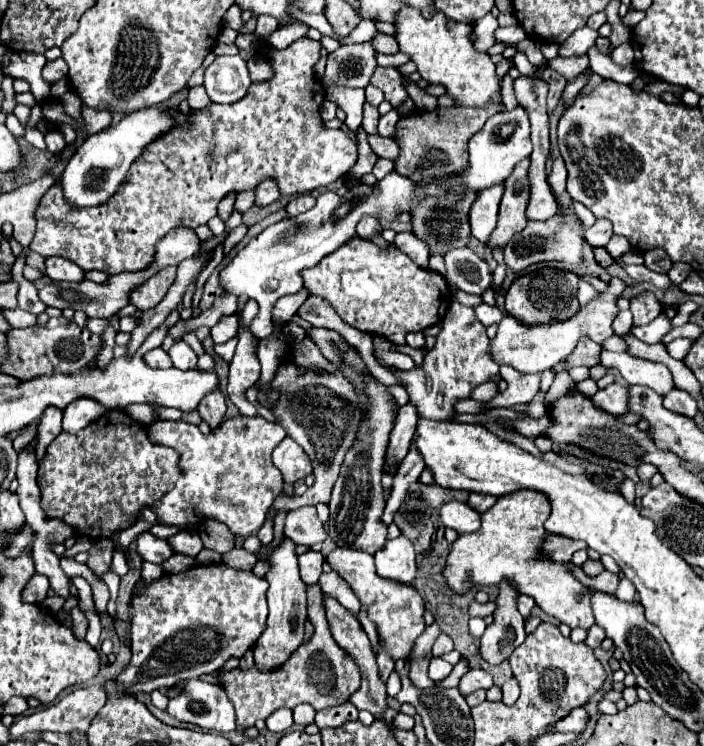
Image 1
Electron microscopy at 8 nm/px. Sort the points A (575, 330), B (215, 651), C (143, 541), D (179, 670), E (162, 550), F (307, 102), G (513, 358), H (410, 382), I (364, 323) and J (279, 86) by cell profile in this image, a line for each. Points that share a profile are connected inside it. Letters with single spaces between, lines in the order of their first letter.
A G
B D
C E
F J
H
I

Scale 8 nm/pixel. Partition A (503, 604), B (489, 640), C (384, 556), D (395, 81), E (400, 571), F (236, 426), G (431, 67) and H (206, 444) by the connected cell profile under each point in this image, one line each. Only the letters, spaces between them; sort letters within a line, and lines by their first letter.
A B
C E
D
F H
G

